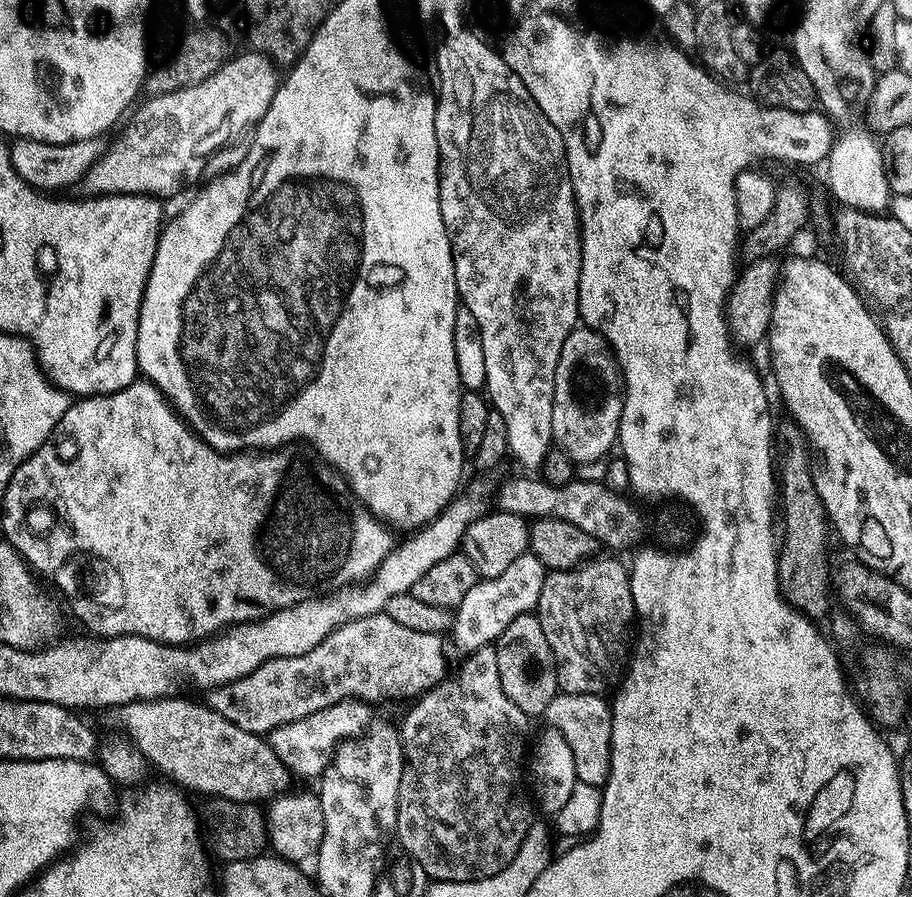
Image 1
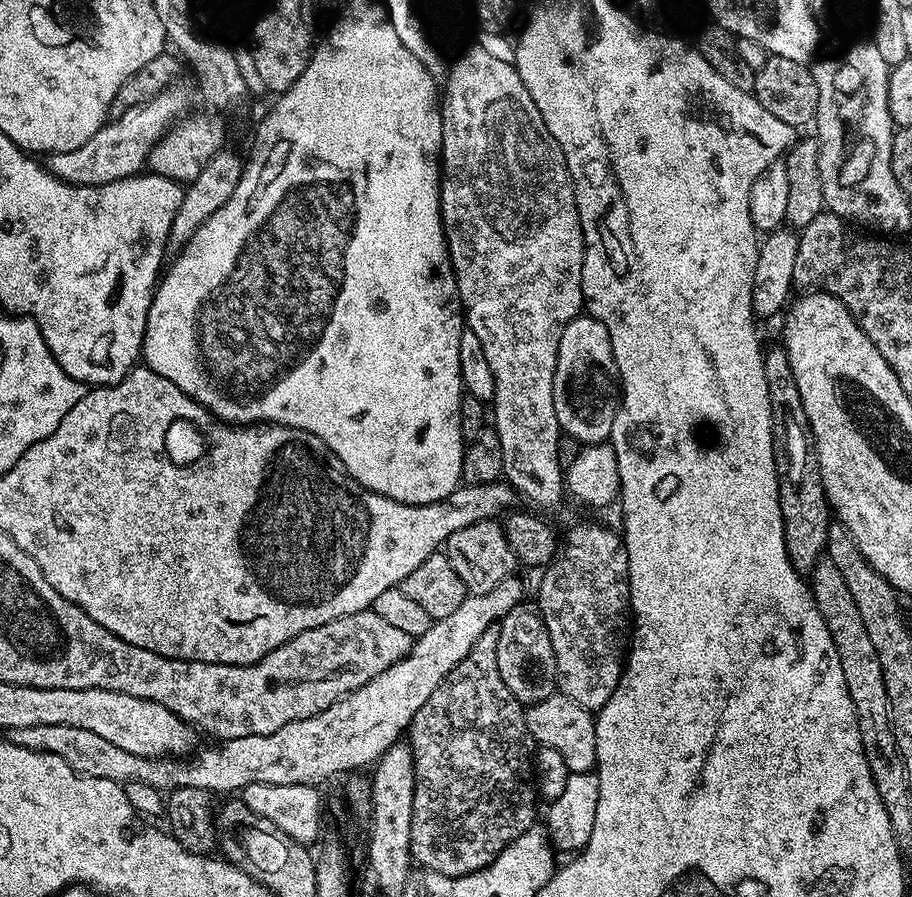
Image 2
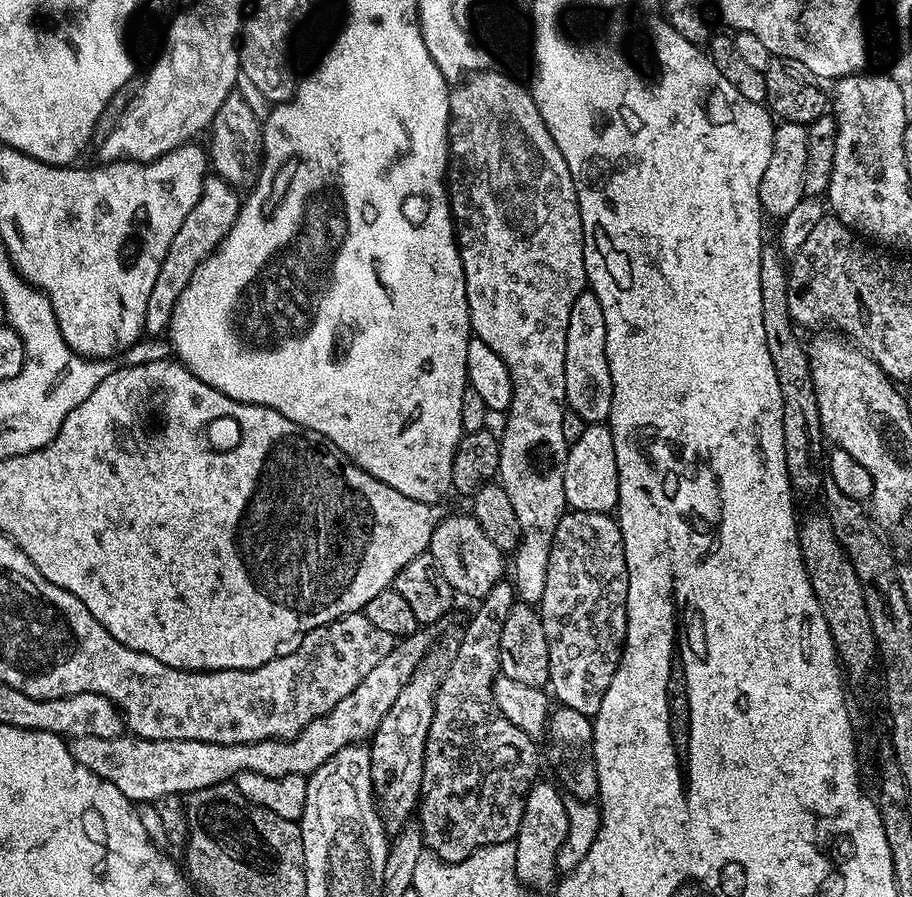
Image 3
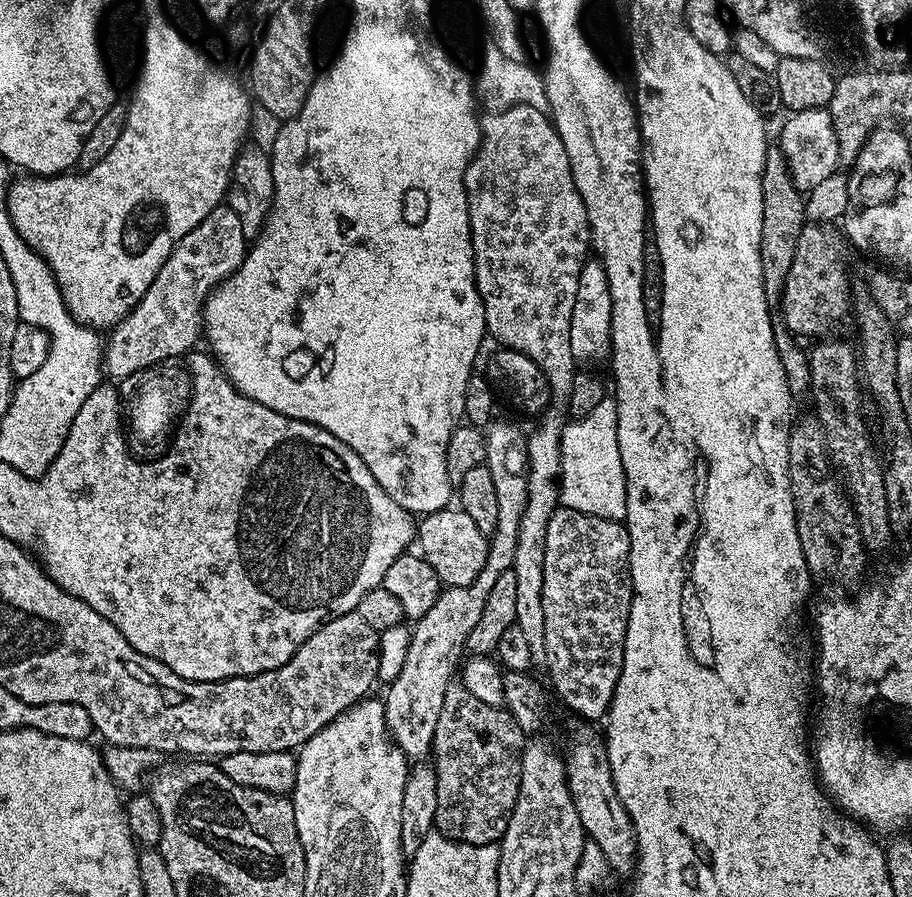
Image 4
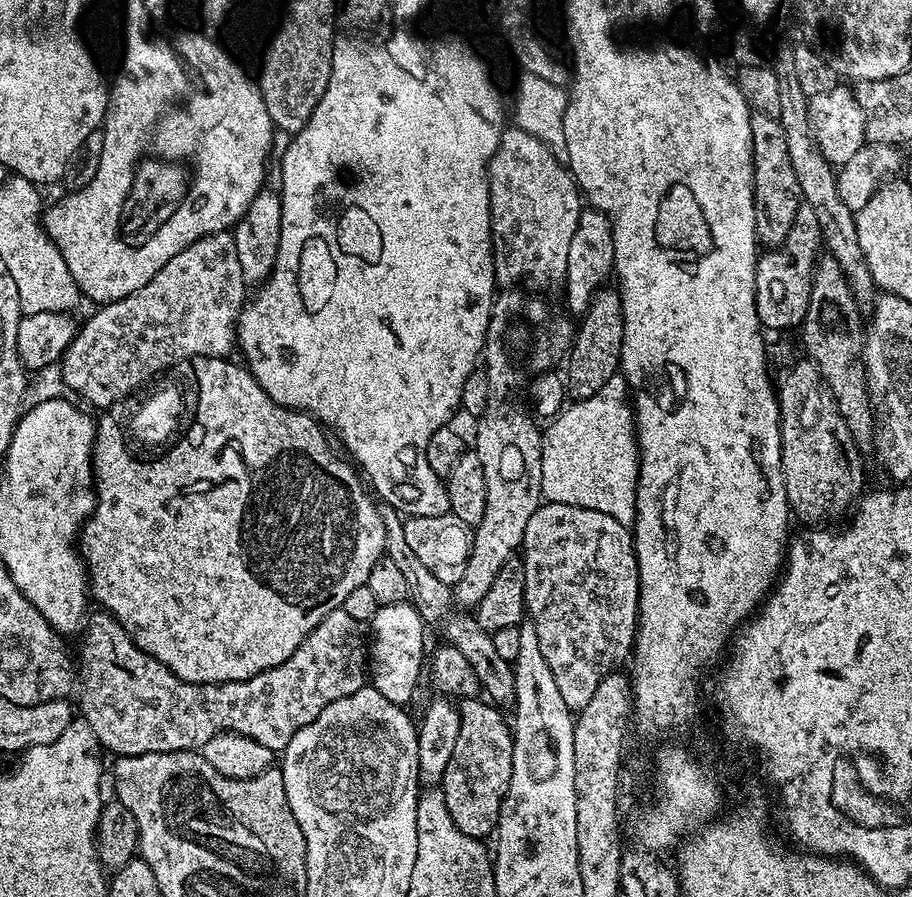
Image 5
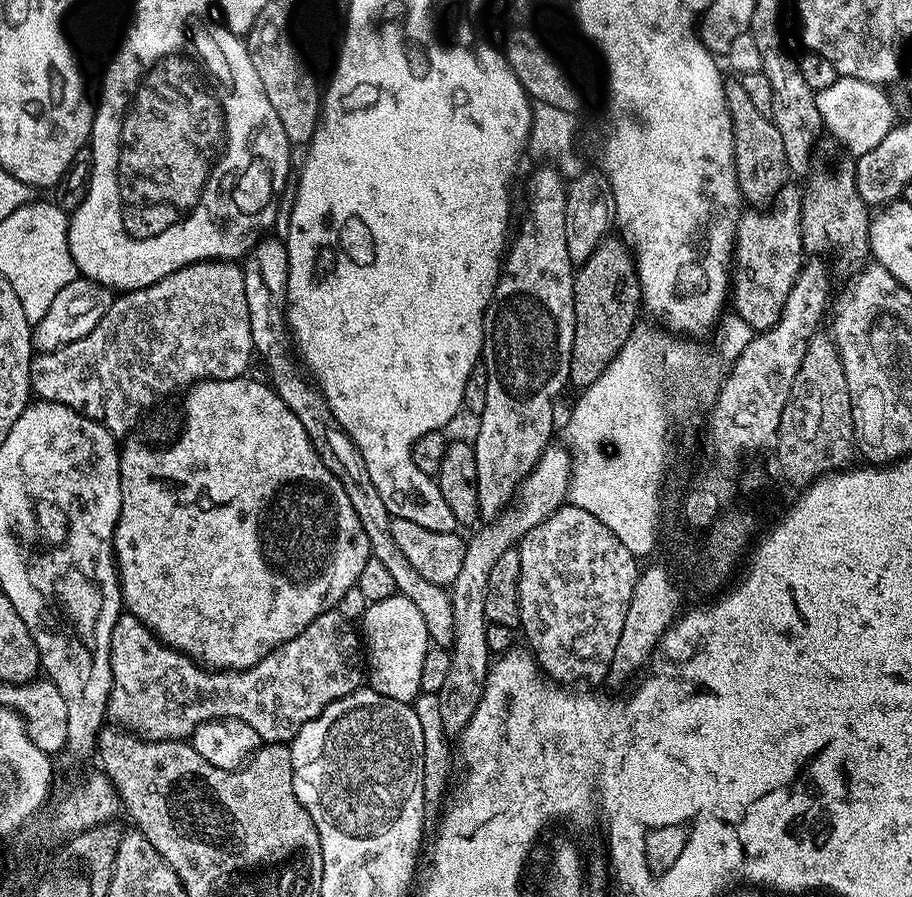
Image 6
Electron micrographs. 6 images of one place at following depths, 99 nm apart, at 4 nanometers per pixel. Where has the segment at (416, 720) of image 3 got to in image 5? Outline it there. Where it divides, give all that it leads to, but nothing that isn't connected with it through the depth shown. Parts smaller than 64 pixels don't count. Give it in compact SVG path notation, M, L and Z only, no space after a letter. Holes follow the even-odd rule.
M504 290L492 301L492 313L488 323L488 333L484 336L482 364L489 378L489 400L486 410L475 421L476 444L474 450L482 458L482 470L486 474L486 514L472 534L472 549L466 562L466 570L459 582L452 585L452 599L461 609L472 610L482 602L486 590L494 583L498 570L506 566L521 551L526 525L542 503L540 487L542 486L542 450L540 449L541 429L536 429L537 421L516 401L516 395L529 387L530 378L537 374L551 373L555 364L567 357L574 335L574 324L567 315L559 316L548 309L544 300L536 296L527 296L524 290Z

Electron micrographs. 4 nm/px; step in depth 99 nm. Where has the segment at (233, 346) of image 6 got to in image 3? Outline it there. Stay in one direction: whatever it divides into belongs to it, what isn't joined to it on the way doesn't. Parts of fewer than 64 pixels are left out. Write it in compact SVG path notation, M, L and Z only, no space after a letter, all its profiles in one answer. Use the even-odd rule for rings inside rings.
M215 174L205 176L202 194L198 202L194 202L190 214L186 214L182 226L178 226L178 234L174 234L174 242L170 242L170 250L166 250L162 270L158 270L158 282L154 282L154 290L150 290L150 302L144 319L145 333L167 333L172 311L182 290L186 290L194 270L198 270L202 261L226 238L230 226L234 226L240 213L241 203L241 193L227 184L222 177Z

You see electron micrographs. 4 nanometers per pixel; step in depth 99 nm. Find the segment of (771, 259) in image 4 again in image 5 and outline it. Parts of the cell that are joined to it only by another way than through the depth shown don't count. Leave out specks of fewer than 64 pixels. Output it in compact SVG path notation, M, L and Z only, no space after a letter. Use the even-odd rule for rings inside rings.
M753 113L749 117L752 152L752 193L757 241L766 248L779 247L790 232L803 196L787 149L785 128L779 119Z

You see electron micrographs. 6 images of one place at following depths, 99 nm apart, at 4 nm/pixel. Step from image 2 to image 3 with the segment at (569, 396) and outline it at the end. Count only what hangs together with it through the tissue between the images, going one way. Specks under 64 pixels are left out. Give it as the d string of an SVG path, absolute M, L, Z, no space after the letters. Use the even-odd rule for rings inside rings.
M590 290L580 292L574 298L574 306L570 306L570 326L566 326L566 398L567 407L587 425L607 421L612 405L612 379L606 358L606 318L602 315L602 305Z

